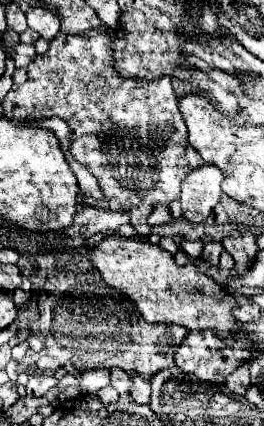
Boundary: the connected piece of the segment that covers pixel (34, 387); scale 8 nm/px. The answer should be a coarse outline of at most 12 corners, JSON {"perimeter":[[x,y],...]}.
{"perimeter":[[29,377],[27,395],[41,397],[57,385],[55,377]]}

